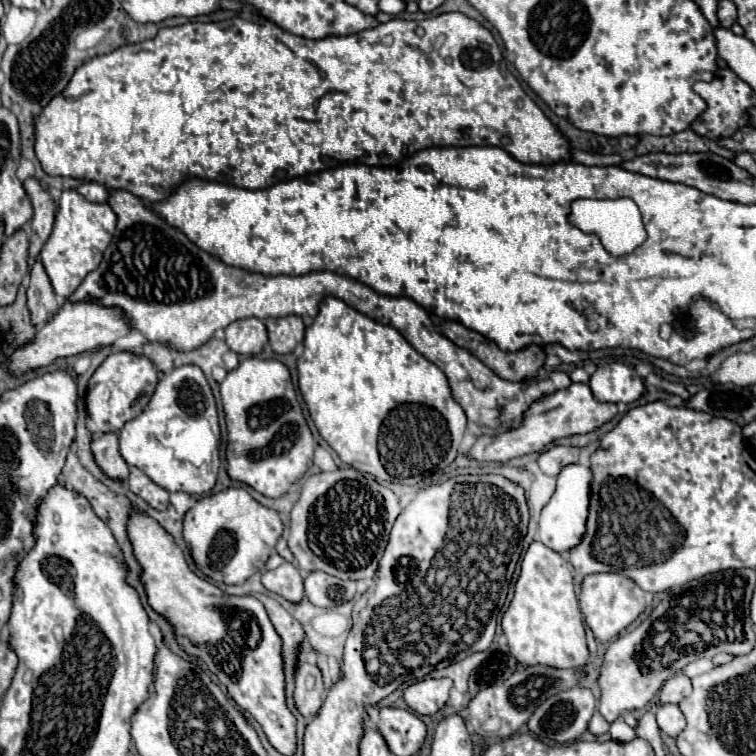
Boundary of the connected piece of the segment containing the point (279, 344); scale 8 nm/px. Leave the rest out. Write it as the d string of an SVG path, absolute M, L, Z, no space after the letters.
M285 316L285 318L267 318L265 320L269 346L277 354L289 354L293 348L303 340L305 326L299 316Z

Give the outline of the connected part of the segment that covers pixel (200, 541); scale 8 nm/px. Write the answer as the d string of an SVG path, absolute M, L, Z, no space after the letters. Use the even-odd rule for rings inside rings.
M227 488L203 496L183 516L183 538L197 568L205 576L211 576L211 580L223 584L243 584L251 574L265 568L281 532L279 514L253 500L243 488Z

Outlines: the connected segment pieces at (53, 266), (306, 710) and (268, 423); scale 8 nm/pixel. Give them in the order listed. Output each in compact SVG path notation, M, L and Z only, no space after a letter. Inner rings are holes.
M63 190L53 232L39 254L57 296L69 298L85 280L85 276L99 266L103 252L113 238L115 224L117 216L109 204L95 204L83 198L77 190Z
M303 664L295 676L295 708L301 716L311 718L321 708L321 690L323 678L321 670L315 664Z
M245 358L221 382L221 400L229 432L229 478L251 486L263 496L283 496L311 468L315 450L315 440L297 402L297 394L293 396L289 368L279 360Z

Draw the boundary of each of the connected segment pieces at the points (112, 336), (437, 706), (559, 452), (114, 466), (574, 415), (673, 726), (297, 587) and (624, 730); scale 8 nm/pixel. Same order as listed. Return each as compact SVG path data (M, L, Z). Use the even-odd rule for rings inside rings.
M65 300L61 304L61 308L57 308L57 312L43 324L43 328L39 328L35 340L31 344L19 348L11 356L9 370L15 374L23 374L27 370L47 366L59 356L73 356L73 354L81 354L85 350L95 350L97 346L109 346L117 338L121 338L129 332L133 332L133 326L121 308L103 306L97 300L81 300L81 302Z
M449 678L419 680L403 692L403 700L417 714L435 714L447 704L451 686Z
M553 446L547 452L539 454L537 464L539 464L539 468L541 468L543 474L557 476L557 472L561 472L561 468L565 468L567 464L575 464L577 458L579 458L579 450L577 448Z
M105 432L105 434L95 436L91 450L93 450L97 464L103 468L103 472L109 478L127 478L129 476L129 464L119 454L119 438L115 432Z
M571 384L569 388L557 390L555 394L549 394L545 398L537 400L535 404L531 404L525 414L525 420L519 428L511 428L493 438L477 438L469 456L475 460L481 460L481 462L485 462L485 460L505 462L505 460L525 456L531 452L541 452L545 446L549 446L551 442L555 442L559 438L573 436L573 434L587 434L595 428L599 428L601 424L609 422L615 414L617 414L617 406L595 400L591 394L591 388L587 384Z
M661 704L655 712L655 718L657 718L659 728L671 738L677 738L681 730L685 728L685 716L677 704Z
M283 562L275 570L267 570L261 576L261 582L267 590L281 594L283 598L291 602L299 602L305 592L303 592L303 578L299 574L299 568L293 562Z
M615 720L611 722L611 728L609 728L609 734L613 740L619 740L619 742L629 742L635 738L635 730L631 726L627 726L623 720Z

